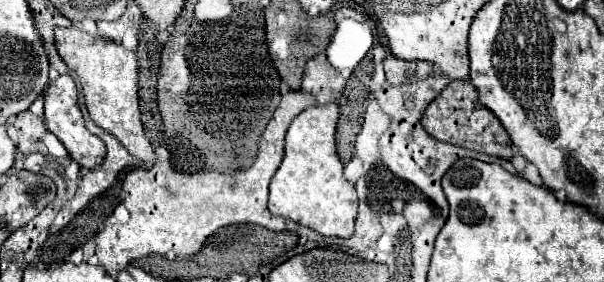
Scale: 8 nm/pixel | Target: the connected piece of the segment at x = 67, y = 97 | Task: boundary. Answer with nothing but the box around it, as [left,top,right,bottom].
[44,75,104,169]

